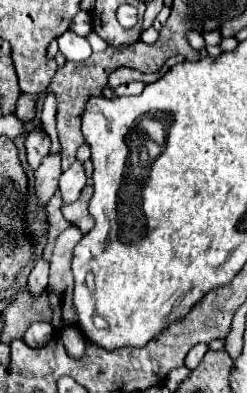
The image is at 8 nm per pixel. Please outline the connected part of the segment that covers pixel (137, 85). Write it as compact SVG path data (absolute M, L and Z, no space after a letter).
M127 82L127 84L117 86L113 92L115 92L117 96L135 96L135 94L141 94L143 88L145 88L143 82Z

